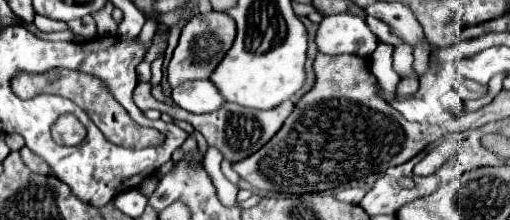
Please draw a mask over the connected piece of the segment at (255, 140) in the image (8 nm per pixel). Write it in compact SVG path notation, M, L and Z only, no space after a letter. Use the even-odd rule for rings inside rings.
M139 83L139 85L137 85L137 89L135 89L135 93L133 93L133 99L135 99L135 103L137 103L139 109L159 109L159 111L175 117L175 119L185 119L185 121L191 123L197 131L201 131L203 137L207 139L207 143L209 143L209 145L215 145L215 147L223 153L223 157L225 157L227 161L231 161L231 163L237 161L237 159L245 159L245 155L251 155L251 153L257 151L263 143L267 143L267 141L279 131L279 127L285 123L285 119L291 115L291 111L295 109L295 105L293 105L291 101L285 101L285 103L281 103L279 107L269 109L269 111L245 109L245 107L241 107L241 105L237 105L237 103L225 103L225 105L221 105L221 109L215 111L215 113L193 115L193 113L187 113L187 111L183 111L183 109L179 109L179 107L153 99L149 89L151 89L151 83Z

